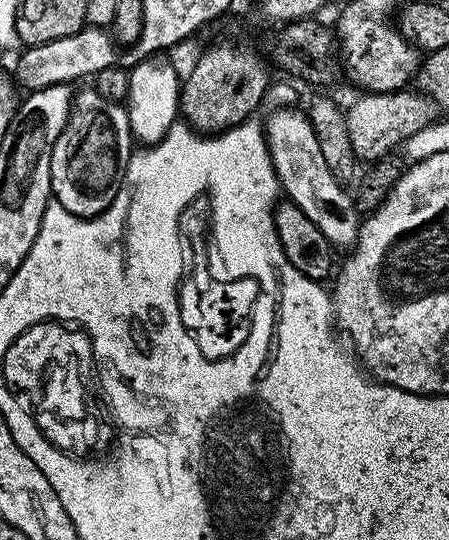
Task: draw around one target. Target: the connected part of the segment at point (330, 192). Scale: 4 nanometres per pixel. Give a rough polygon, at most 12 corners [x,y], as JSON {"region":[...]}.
{"region":[[305,111],[265,121],[289,203],[335,249],[353,249],[360,215],[328,170]]}

